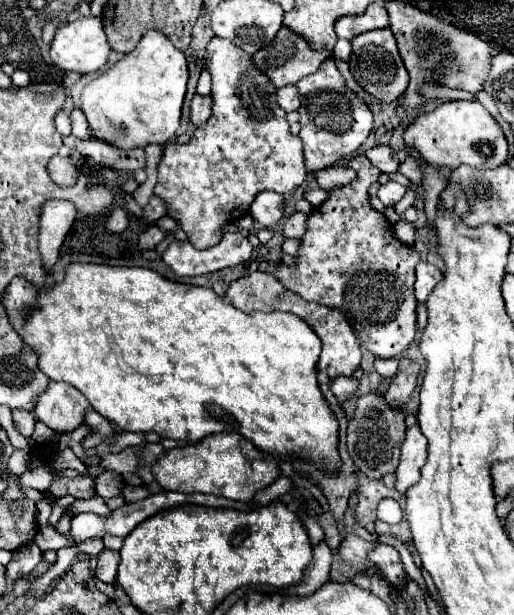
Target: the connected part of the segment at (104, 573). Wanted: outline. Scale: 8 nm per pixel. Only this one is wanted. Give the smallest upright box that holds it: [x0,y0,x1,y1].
[95,550,119,584]

